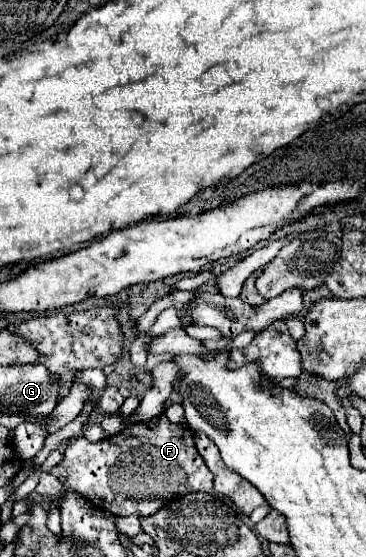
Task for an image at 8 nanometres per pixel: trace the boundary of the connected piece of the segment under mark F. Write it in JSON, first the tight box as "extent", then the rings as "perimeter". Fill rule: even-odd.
{"extent":[59,414,213,516],"perimeter":[[[165,414],[155,416],[149,422],[131,424],[123,428],[119,434],[109,436],[95,444],[87,442],[87,438],[71,438],[67,442],[65,456],[59,462],[59,468],[69,492],[79,492],[93,506],[113,516],[129,516],[129,514],[151,516],[155,514],[155,510],[159,510],[161,506],[167,506],[167,502],[173,502],[177,496],[183,496],[195,490],[209,492],[213,488],[213,474],[195,448],[193,432],[181,424],[169,422]]]}

